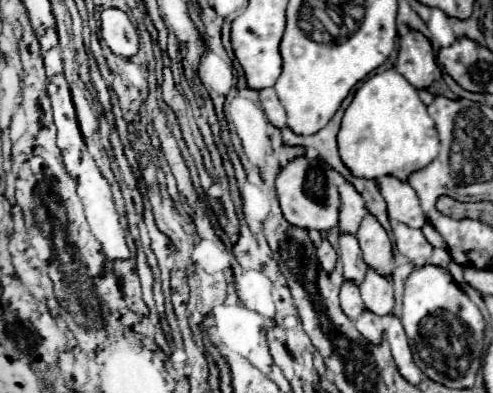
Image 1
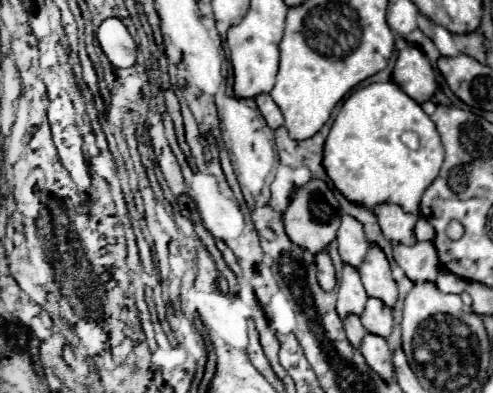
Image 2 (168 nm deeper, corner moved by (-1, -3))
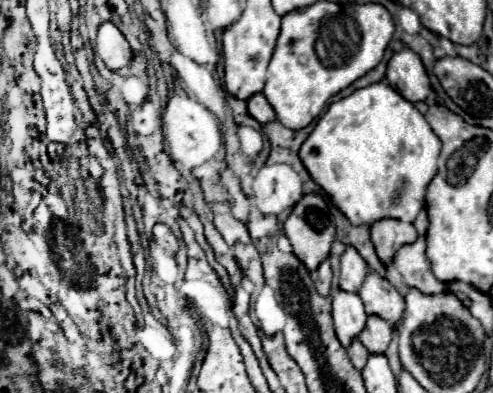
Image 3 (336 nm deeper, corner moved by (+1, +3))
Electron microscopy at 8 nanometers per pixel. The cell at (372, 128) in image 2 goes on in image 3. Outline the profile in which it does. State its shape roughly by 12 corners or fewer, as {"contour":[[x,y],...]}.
{"contour":[[382,80],[300,148],[352,224],[414,222],[440,140]]}

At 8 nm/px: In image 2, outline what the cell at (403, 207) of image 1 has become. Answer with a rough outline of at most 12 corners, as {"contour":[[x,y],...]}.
{"contour":[[398,204],[374,208],[386,240],[406,246],[418,242],[418,216],[402,212]]}

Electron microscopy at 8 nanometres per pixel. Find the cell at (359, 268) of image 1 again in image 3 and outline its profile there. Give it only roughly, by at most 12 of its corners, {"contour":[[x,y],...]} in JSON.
{"contour":[[346,290],[332,296],[336,336],[342,346],[366,324],[360,296]]}

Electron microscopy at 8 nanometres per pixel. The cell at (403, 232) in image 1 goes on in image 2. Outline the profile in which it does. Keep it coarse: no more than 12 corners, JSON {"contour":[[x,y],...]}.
{"contour":[[432,242],[392,244],[396,264],[412,282],[436,282]]}

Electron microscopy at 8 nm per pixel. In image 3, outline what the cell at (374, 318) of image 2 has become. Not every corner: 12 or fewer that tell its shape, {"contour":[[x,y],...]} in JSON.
{"contour":[[370,314],[360,340],[368,352],[384,354],[392,326]]}

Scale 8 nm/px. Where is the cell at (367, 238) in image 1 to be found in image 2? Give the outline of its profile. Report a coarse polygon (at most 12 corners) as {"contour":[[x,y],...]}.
{"contour":[[380,248],[358,272],[366,294],[394,308],[398,290]]}

